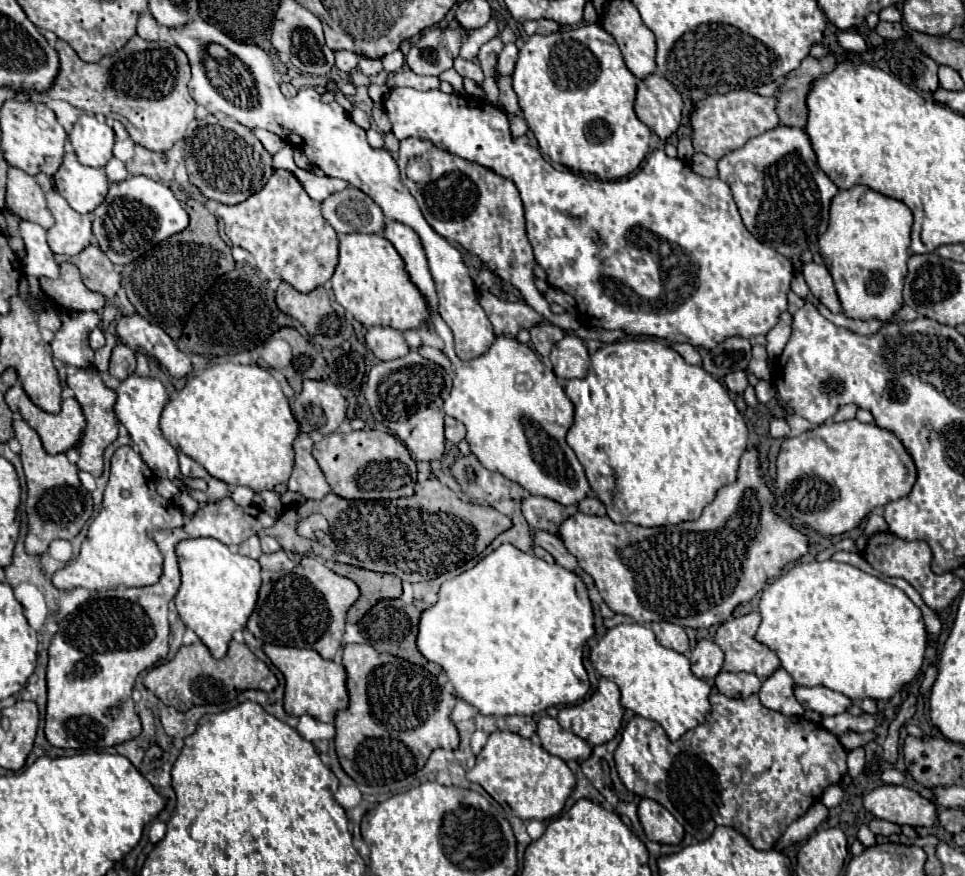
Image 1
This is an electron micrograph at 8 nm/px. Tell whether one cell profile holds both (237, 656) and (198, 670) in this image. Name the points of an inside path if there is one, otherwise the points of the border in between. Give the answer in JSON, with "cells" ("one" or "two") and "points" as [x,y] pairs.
{"cells":"one","points":[[220,675]]}

